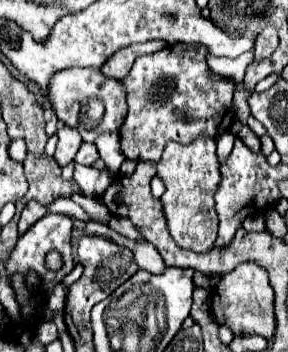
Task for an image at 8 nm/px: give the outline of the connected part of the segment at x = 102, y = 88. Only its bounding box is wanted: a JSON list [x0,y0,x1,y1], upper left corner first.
[46,68,126,142]

